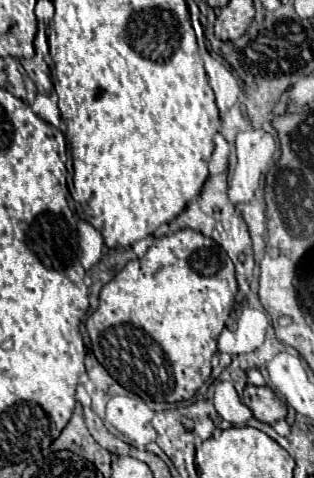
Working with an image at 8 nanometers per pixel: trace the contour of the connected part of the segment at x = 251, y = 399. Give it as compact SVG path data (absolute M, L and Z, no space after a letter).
M247 384L243 402L251 408L253 416L265 424L275 424L287 414L287 406L277 398L277 394L269 386Z

